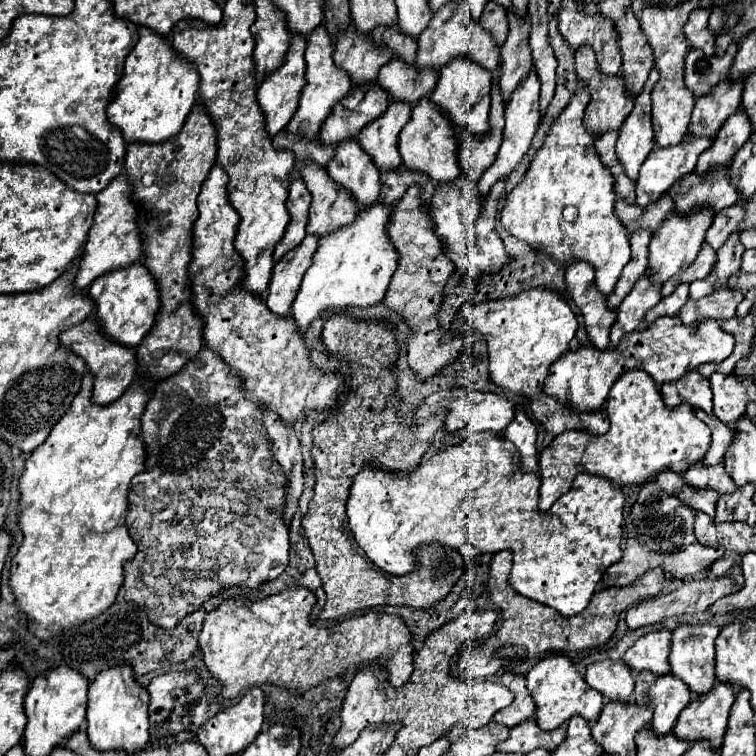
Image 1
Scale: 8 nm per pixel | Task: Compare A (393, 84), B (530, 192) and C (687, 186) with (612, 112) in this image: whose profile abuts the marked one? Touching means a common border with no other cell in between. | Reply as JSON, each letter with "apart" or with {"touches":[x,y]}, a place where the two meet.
{"A":"apart","B":{"touches":[585,110]},"C":"apart"}

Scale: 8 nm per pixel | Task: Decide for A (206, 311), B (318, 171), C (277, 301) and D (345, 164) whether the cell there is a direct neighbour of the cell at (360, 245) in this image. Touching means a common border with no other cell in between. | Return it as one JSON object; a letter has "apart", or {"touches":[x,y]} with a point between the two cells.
{"A":{"touches":[296,323]},"B":{"touches":[343,226]},"C":{"touches":[304,275]},"D":{"touches":[369,204]}}

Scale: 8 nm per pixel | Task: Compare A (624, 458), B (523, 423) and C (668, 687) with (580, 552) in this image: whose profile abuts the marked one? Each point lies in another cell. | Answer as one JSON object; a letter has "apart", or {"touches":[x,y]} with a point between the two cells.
{"A":{"touches":[569,488]},"B":{"touches":[518,454]},"C":"apart"}

